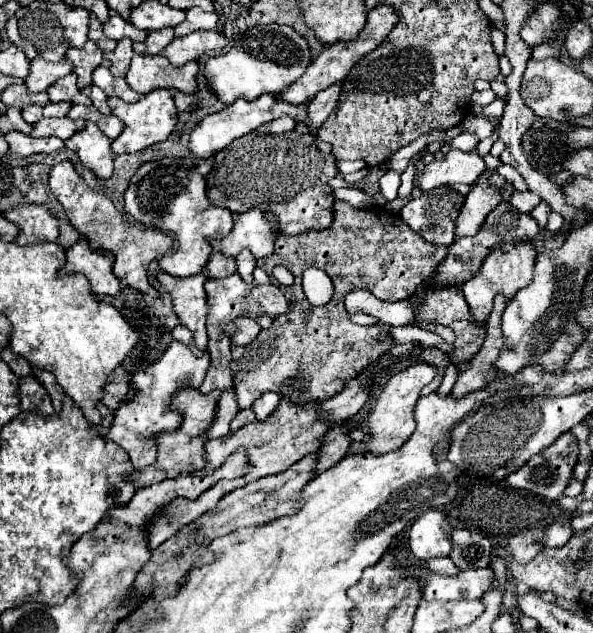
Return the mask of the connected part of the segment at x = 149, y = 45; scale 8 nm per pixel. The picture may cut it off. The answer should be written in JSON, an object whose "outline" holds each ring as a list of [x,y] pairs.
{"outline":[[[159,28],[149,32],[147,40],[141,44],[133,44],[133,50],[137,54],[149,54],[149,56],[157,56],[165,50],[165,46],[173,40],[173,28]]]}

